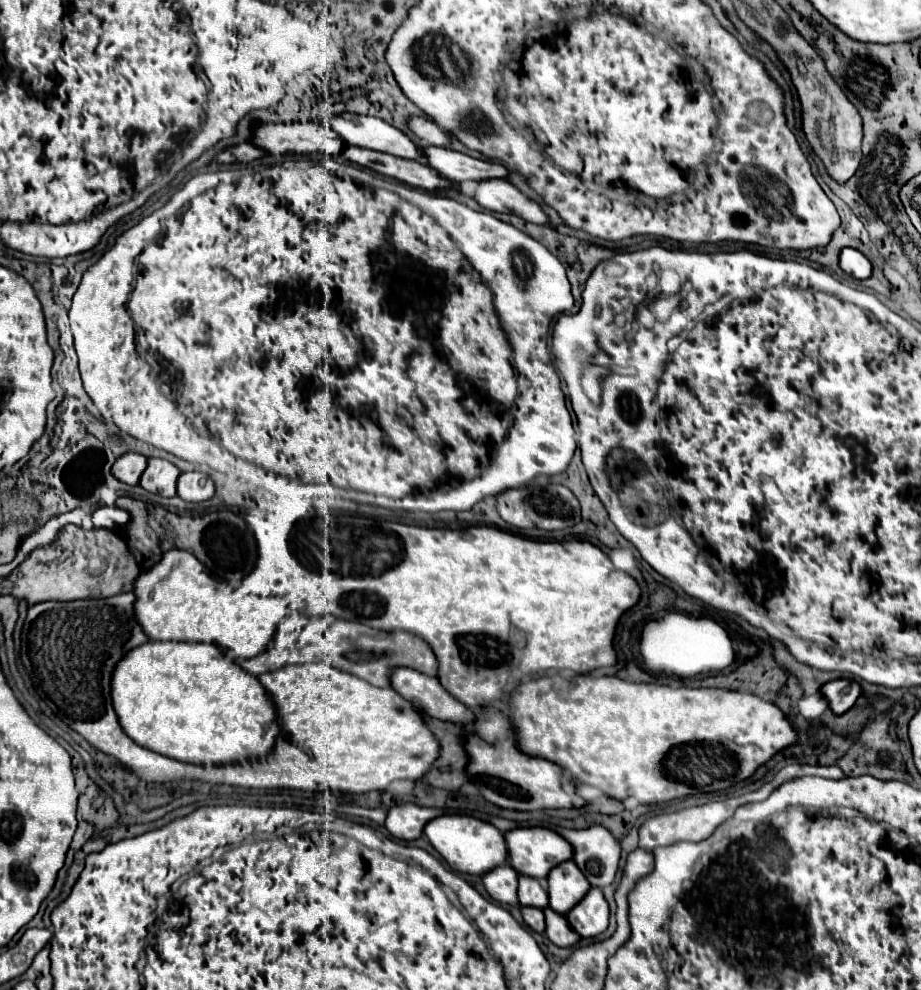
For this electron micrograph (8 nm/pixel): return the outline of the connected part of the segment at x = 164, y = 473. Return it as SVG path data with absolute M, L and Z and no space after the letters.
M151 458L147 470L141 476L141 486L159 496L175 496L175 484L179 478L177 466L163 458Z

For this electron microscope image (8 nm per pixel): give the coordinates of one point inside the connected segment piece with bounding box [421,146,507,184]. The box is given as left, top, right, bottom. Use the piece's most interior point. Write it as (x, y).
(456, 167)

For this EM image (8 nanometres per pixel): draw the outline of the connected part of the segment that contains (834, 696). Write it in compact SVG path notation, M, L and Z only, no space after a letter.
M849 680L827 682L827 684L821 686L819 692L831 704L831 712L833 714L845 714L849 708L853 708L853 704L857 702L857 698L861 696L859 684L857 682L849 682Z

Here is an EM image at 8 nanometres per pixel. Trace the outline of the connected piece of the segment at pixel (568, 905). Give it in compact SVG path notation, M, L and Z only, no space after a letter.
M565 860L549 872L549 906L559 914L567 914L587 892L591 884L585 880L573 860Z

